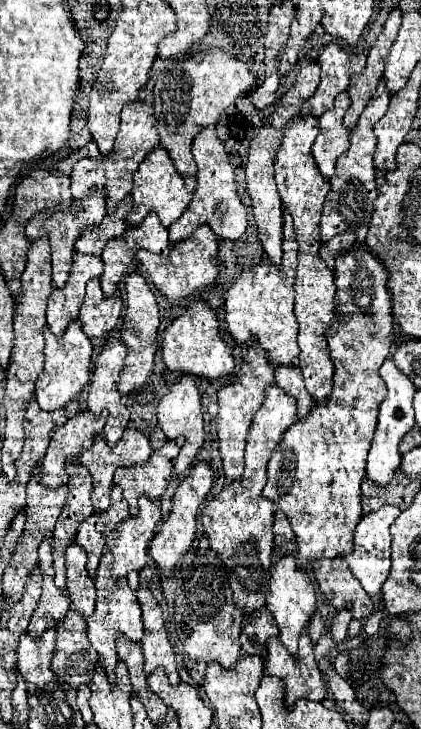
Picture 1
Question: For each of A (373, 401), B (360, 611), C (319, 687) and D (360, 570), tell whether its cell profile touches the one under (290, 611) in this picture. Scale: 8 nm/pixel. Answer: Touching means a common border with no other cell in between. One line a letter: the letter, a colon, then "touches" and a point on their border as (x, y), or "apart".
A: touches (297, 561)
B: touches (313, 580)
C: touches (297, 644)
D: apart

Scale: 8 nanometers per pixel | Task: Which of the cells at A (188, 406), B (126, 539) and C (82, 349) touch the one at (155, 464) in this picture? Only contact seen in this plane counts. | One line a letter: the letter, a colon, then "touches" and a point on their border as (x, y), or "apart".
A: touches (180, 448)
B: touches (138, 503)
C: apart

